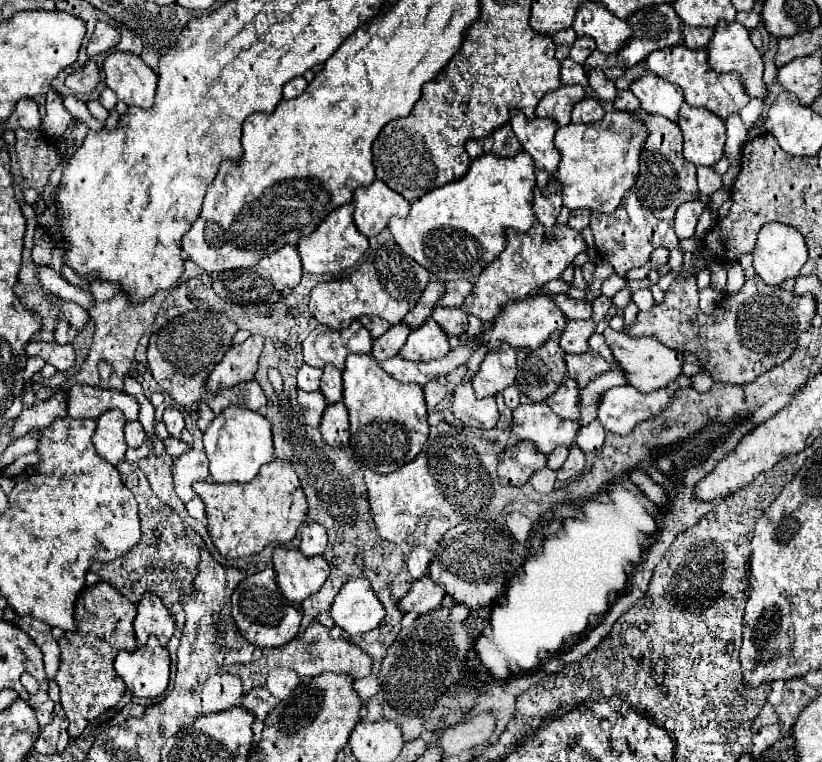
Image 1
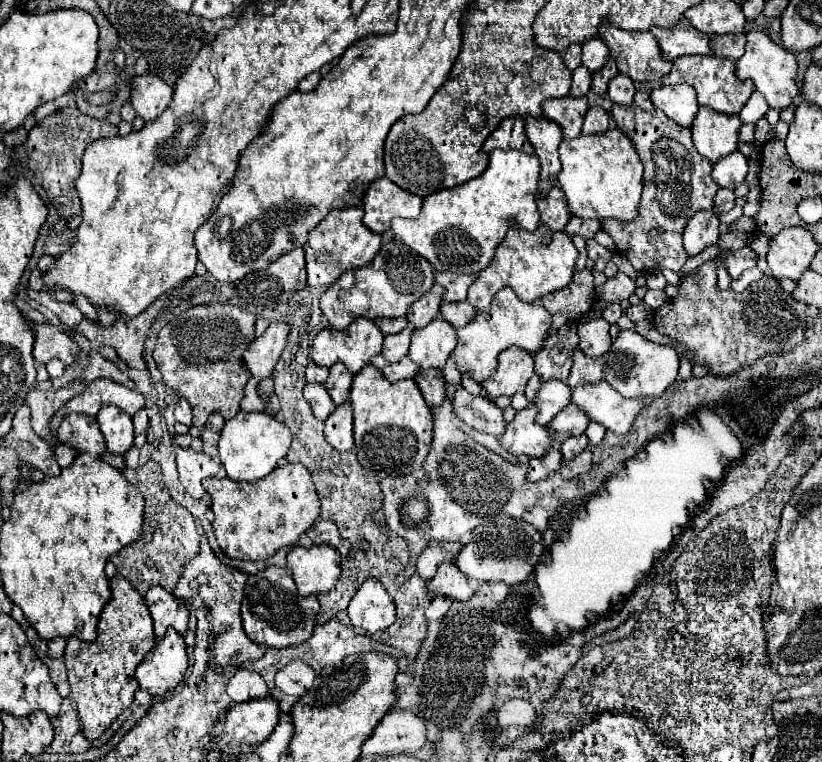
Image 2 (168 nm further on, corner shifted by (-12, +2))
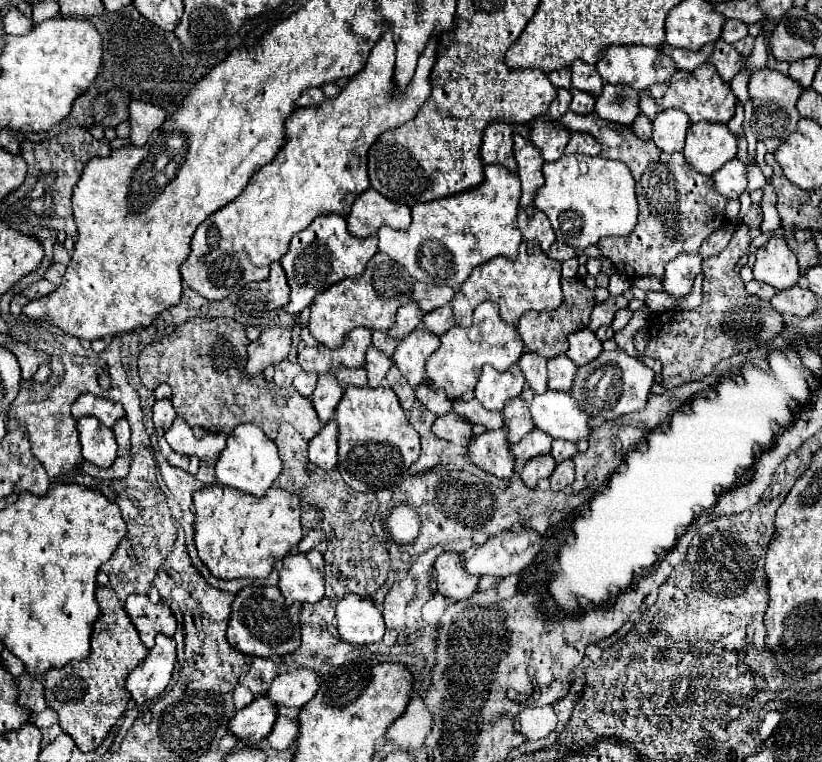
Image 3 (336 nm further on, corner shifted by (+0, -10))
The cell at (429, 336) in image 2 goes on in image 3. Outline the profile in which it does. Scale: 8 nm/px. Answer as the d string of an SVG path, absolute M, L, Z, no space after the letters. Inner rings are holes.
M417 327L403 341L399 341L399 345L393 353L393 361L411 387L417 387L423 381L425 361L431 353L435 353L435 349L439 345L441 345L439 337L423 327Z

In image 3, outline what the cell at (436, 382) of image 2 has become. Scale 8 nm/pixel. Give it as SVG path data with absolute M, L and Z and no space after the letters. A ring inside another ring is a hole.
M395 365L389 369L389 373L385 375L385 379L387 379L389 387L395 391L395 395L399 397L399 403L401 403L403 411L409 413L411 405L415 403L415 391L413 391L413 387L407 383L407 379L403 379L403 375L399 373L399 369Z

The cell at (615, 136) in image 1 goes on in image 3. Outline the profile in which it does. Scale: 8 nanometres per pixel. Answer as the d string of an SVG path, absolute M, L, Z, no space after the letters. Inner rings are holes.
M565 155L555 163L543 165L545 185L535 195L535 207L541 209L555 231L557 241L575 249L597 245L601 237L627 235L633 231L639 205L635 197L635 181L627 165L603 157Z

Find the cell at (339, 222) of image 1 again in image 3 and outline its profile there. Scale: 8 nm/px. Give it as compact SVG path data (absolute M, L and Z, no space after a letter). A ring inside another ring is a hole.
M321 215L307 227L307 231L301 231L291 239L291 247L287 255L283 255L283 269L291 287L291 301L287 307L283 307L285 313L297 315L305 307L311 305L313 297L327 287L331 287L337 281L343 281L347 277L361 275L367 267L367 261L377 253L377 235L359 239L353 237L347 231L347 223L341 215Z

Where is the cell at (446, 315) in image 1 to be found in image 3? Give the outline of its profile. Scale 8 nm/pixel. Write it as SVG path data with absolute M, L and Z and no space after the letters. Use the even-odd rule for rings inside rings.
M443 305L431 313L425 313L423 323L429 331L433 331L435 335L443 335L445 331L449 331L455 325L455 317L451 311L451 305Z

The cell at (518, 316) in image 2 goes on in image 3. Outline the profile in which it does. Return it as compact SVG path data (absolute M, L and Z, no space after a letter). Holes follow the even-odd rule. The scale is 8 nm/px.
M485 301L475 309L471 327L453 327L441 335L441 347L435 351L435 355L431 355L431 359L427 359L423 383L443 389L449 399L459 399L463 393L475 389L483 365L491 365L497 371L507 371L519 361L521 353L523 341L517 335L517 327L503 323L497 305Z

